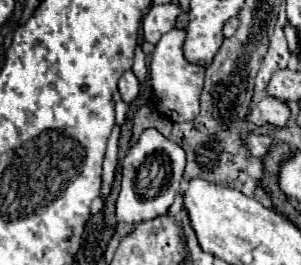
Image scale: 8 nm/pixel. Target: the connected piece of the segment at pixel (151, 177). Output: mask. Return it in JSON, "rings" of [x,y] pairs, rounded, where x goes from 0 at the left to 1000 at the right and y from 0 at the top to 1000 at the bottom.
{"rings":[[[512,483],[485,491],[405,604],[405,717],[385,755],[385,830],[458,845],[551,808],[598,717],[611,626],[618,589],[591,543],[545,521]]]}

